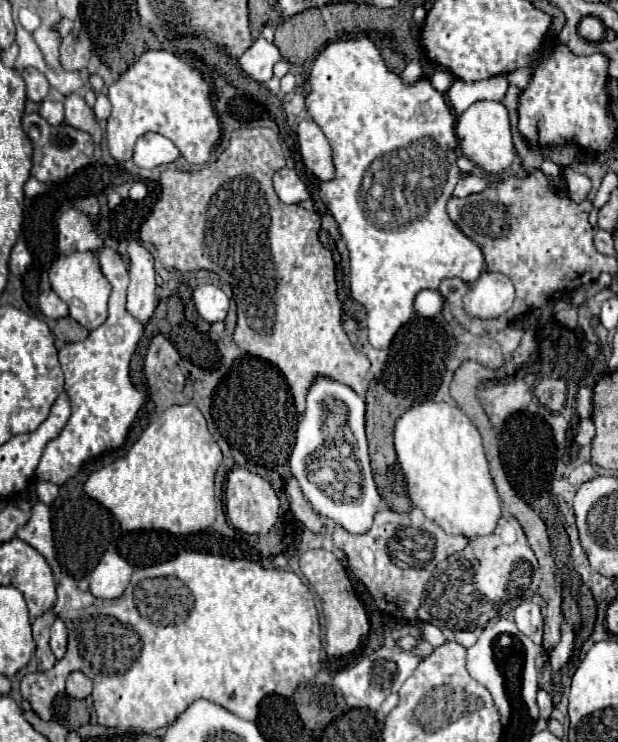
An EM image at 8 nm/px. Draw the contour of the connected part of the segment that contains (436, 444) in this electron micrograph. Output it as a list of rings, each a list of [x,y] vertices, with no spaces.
[[[424,401],[420,405],[410,407],[394,425],[394,447],[396,447],[398,463],[406,477],[408,495],[412,503],[420,507],[428,519],[438,523],[446,533],[454,533],[454,535],[460,533],[466,535],[468,539],[478,535],[488,535],[494,531],[502,515],[500,497],[496,493],[488,469],[480,433],[462,409],[442,401]]]

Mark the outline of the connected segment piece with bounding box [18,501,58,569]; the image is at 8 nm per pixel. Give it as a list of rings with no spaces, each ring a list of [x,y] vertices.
[[[38,501],[38,503],[32,505],[32,517],[26,523],[26,527],[22,527],[22,531],[18,531],[18,539],[26,541],[36,551],[40,551],[46,557],[46,561],[52,565],[52,569],[58,567],[54,541],[52,541],[50,511],[48,511],[48,507],[44,503]]]

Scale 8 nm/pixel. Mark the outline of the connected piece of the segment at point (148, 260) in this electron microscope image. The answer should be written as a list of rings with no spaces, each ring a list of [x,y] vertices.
[[[138,239],[130,241],[128,255],[130,255],[130,287],[128,287],[126,311],[142,325],[146,325],[158,305],[158,301],[154,299],[154,289],[156,289],[154,259],[150,251],[138,245]]]

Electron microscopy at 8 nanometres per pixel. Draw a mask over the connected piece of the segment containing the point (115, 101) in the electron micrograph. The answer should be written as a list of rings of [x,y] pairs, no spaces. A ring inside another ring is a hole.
[[[166,49],[144,51],[108,89],[112,113],[106,125],[110,155],[118,161],[132,159],[136,141],[146,133],[168,137],[192,165],[208,163],[212,147],[222,135],[220,119],[212,103],[212,85],[194,59]]]

